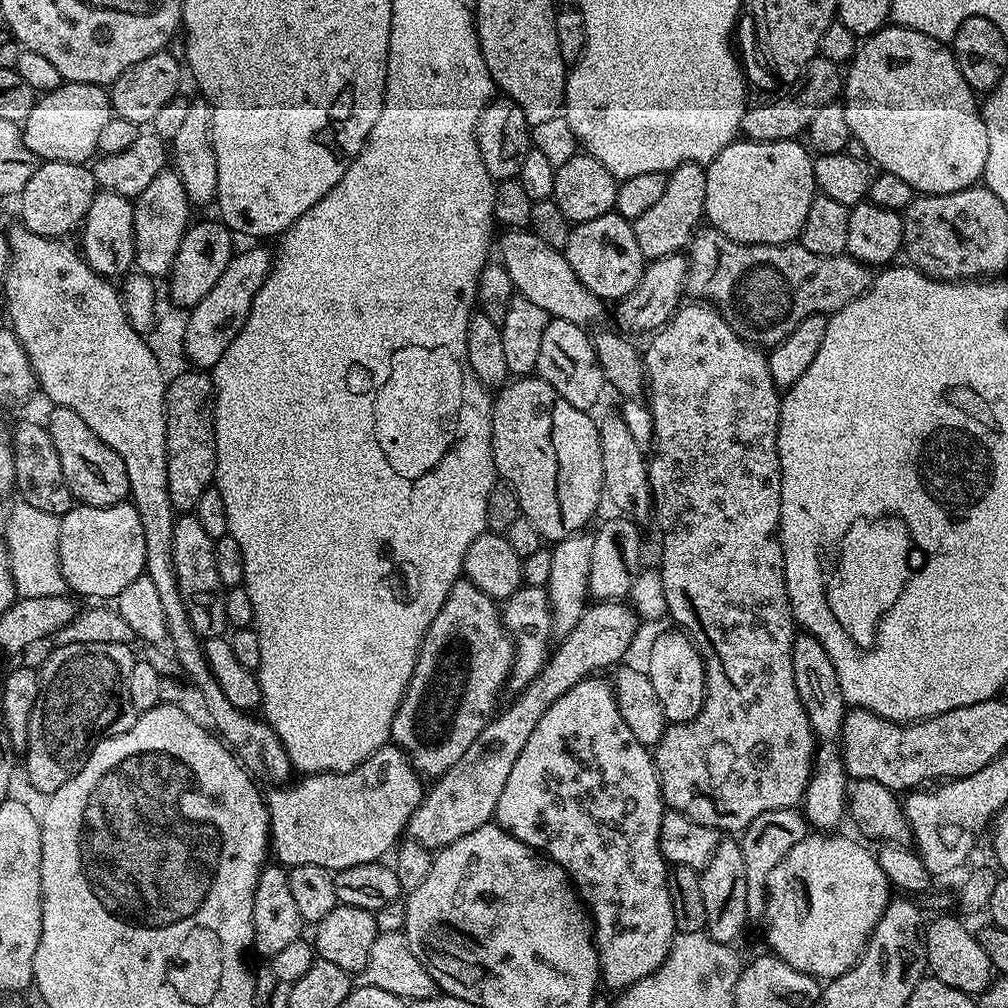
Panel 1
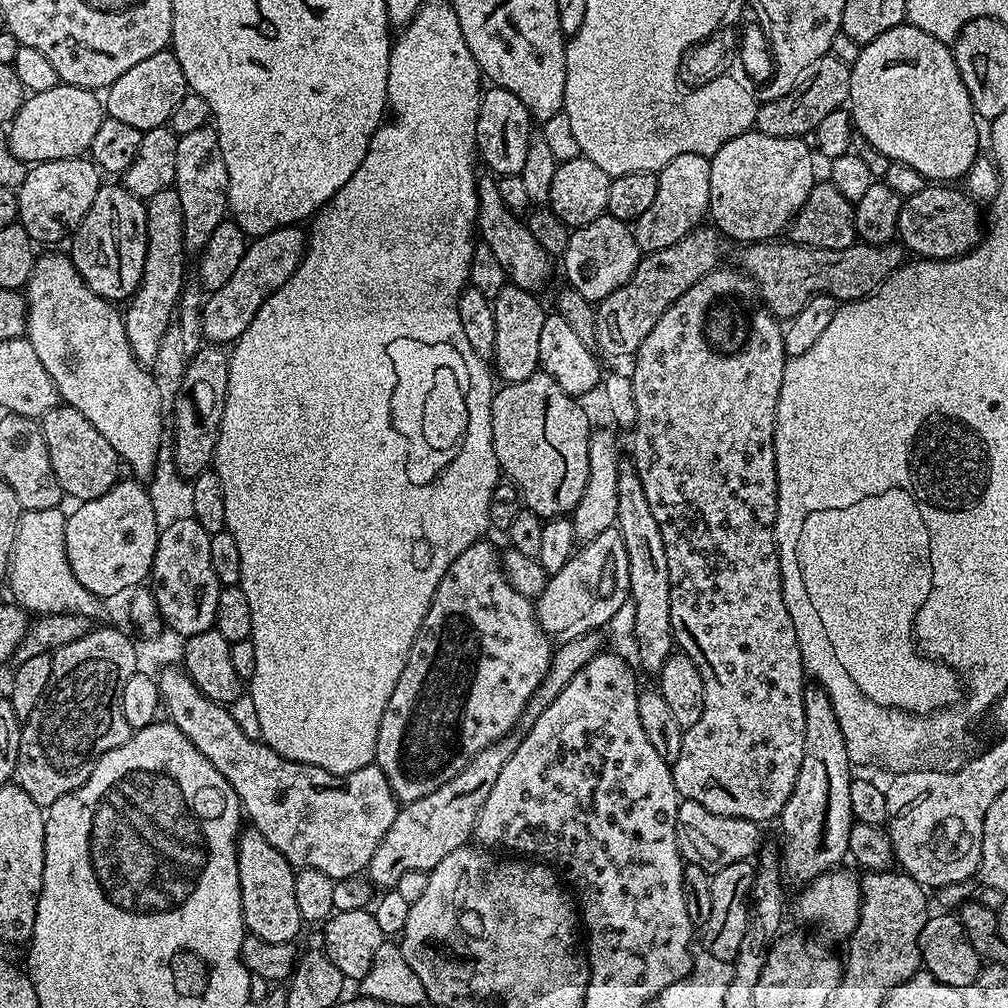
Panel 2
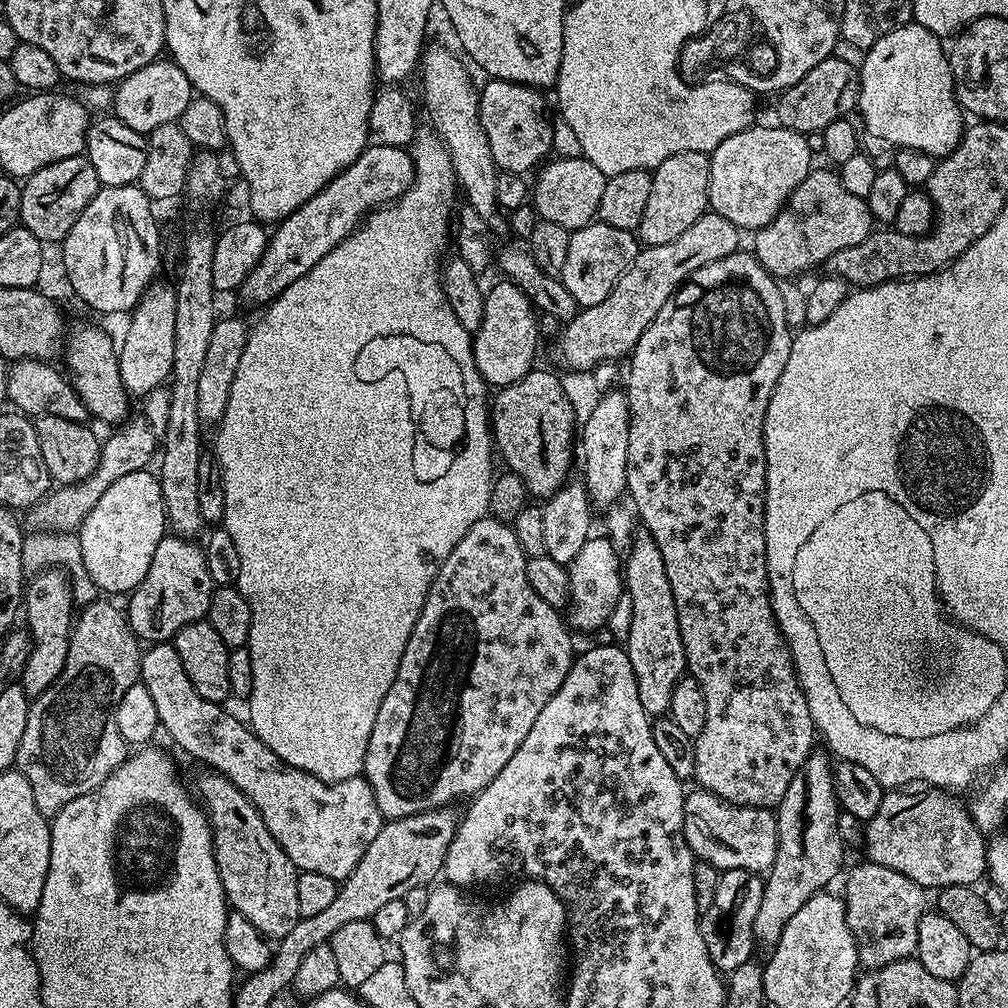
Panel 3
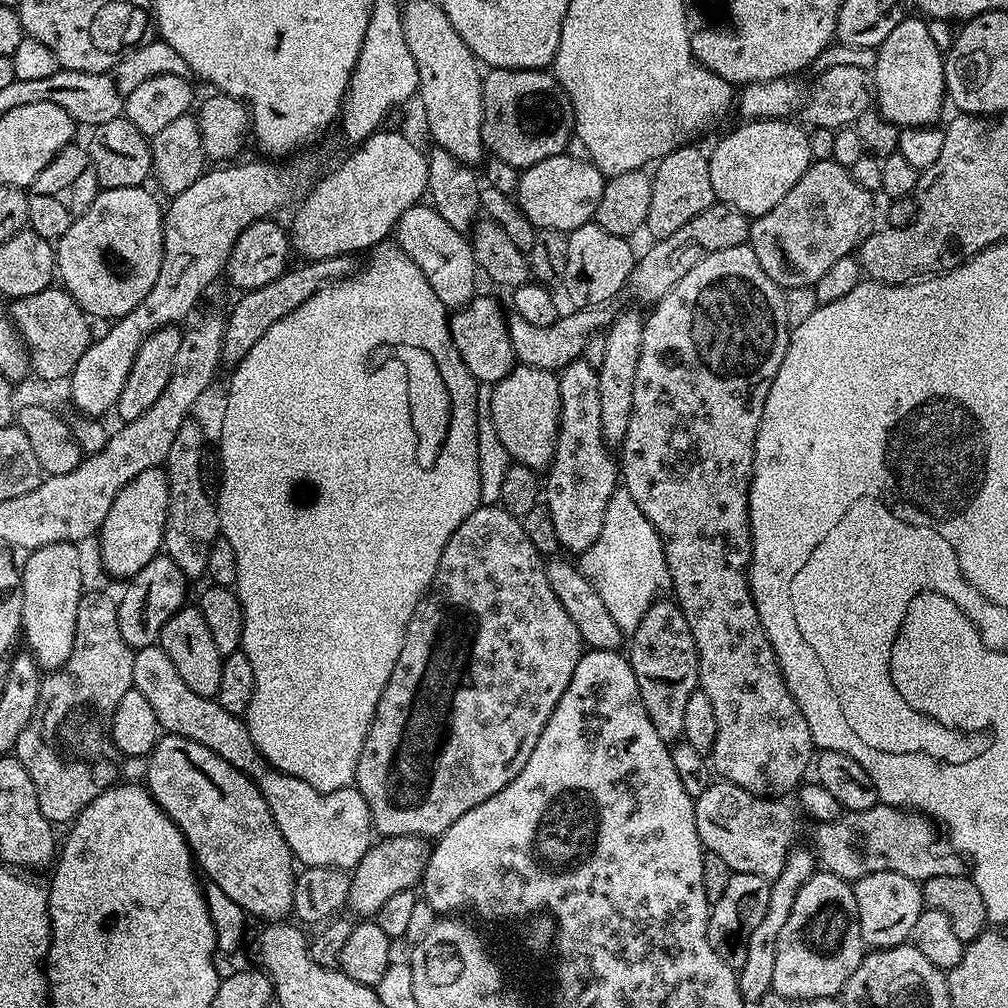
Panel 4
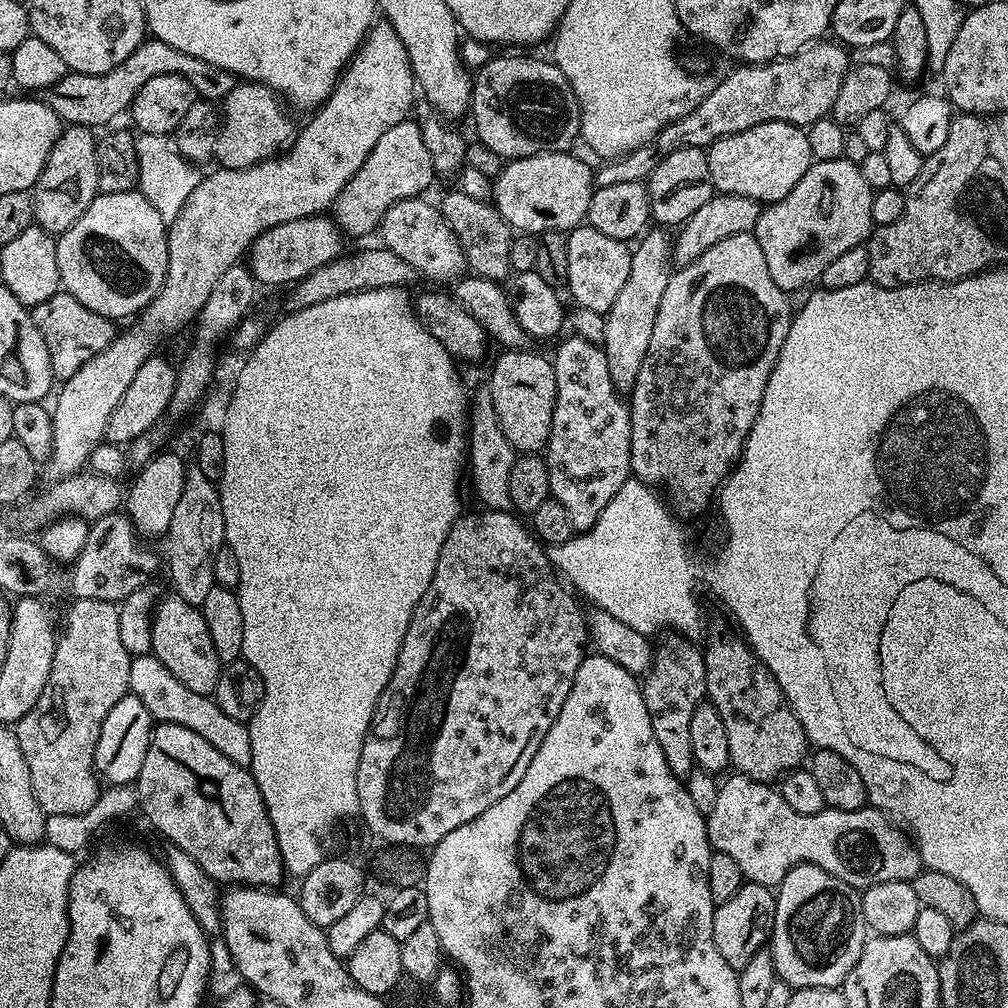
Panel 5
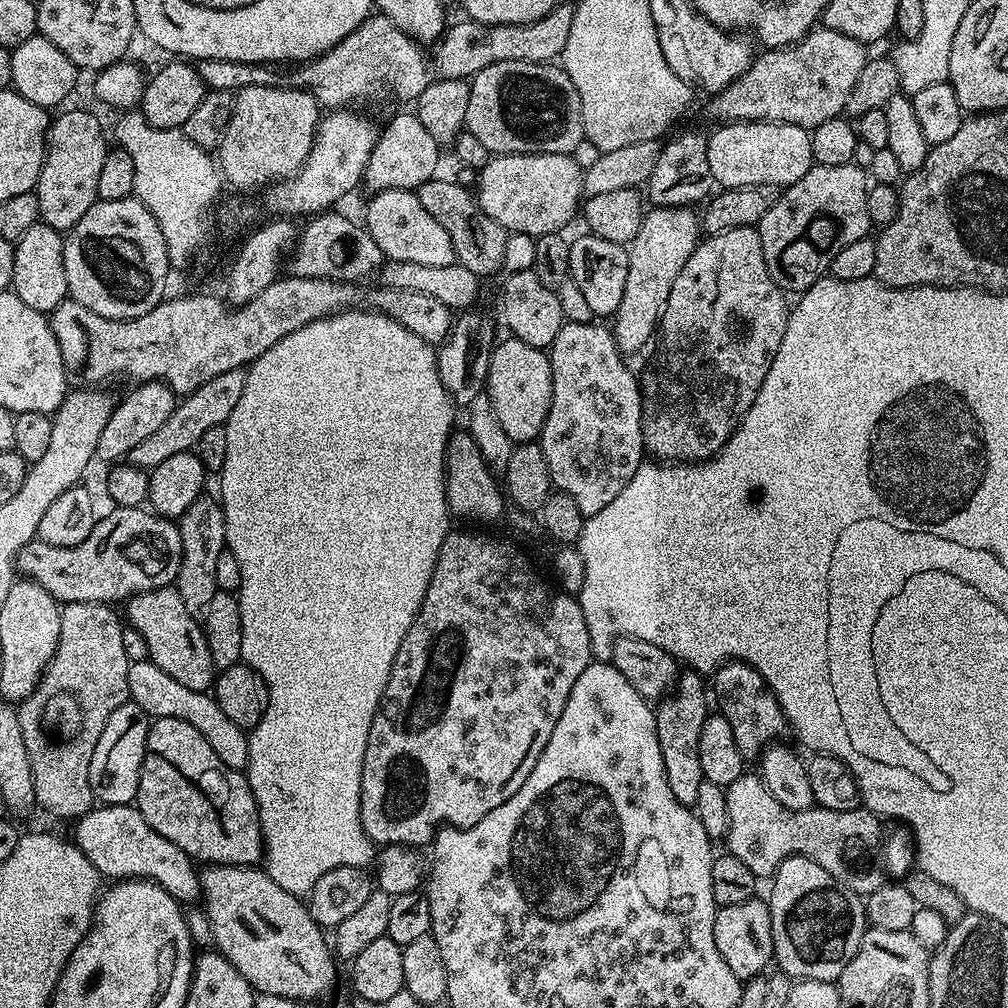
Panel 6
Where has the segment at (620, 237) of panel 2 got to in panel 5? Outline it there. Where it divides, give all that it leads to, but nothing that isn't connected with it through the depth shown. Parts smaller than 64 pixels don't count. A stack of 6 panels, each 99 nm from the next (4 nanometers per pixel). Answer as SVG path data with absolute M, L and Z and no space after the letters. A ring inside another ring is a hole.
M581 226L567 233L570 255L566 265L569 292L588 312L606 314L610 306L614 306L614 298L626 286L626 278L630 274L632 248L625 241L609 238L607 234L598 234L598 230Z

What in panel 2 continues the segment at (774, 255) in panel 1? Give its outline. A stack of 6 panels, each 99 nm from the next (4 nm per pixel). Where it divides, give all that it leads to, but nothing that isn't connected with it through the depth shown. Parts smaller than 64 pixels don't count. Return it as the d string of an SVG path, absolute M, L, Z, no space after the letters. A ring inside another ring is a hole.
M752 242L741 254L743 271L752 277L765 308L777 318L791 318L815 296L830 295L837 302L860 300L869 296L900 269L906 252L899 243L865 244L857 242L842 250L805 248L785 242Z

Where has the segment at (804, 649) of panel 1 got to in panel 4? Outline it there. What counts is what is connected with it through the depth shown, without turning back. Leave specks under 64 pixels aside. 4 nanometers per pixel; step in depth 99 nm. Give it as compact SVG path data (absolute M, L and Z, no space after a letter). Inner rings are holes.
M793 847L786 858L786 866L776 880L771 881L770 906L766 906L766 914L762 922L750 934L750 942L746 949L746 962L742 962L736 974L738 990L742 994L745 1005L755 1006L762 994L772 991L774 982L774 961L778 955L778 934L782 934L782 926L786 926L786 918L790 918L790 910L794 906L794 898L798 898L798 890L802 890L805 882L817 871L818 861L813 849Z

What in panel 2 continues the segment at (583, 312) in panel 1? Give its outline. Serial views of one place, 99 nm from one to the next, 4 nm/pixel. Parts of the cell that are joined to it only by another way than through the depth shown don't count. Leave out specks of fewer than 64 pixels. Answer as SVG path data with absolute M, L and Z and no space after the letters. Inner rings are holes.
M484 174L477 179L476 197L478 210L475 225L479 239L490 246L494 258L498 258L511 283L520 288L540 290L552 276L553 257L549 256L546 250L542 250L542 246L538 246L534 234L530 234L527 223L504 205L499 183L491 175Z

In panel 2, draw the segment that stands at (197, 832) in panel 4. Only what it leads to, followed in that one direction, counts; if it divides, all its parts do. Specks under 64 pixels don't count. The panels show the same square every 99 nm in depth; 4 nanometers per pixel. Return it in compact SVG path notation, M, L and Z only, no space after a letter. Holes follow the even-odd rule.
M248 826L240 833L236 842L236 861L238 862L238 882L242 890L242 914L245 929L251 935L262 938L262 942L293 943L302 929L298 914L298 901L294 898L294 878L296 872L292 863L257 828Z

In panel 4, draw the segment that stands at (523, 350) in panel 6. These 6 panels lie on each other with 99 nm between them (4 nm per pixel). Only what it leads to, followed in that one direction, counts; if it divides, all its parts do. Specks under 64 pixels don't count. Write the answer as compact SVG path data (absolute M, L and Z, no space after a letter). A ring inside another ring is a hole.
M525 364L512 369L512 373L502 378L493 388L493 422L498 437L509 451L511 459L517 464L524 464L527 468L537 470L547 469L554 458L556 449L556 435L560 429L560 378L557 373L547 372L541 368L531 368Z

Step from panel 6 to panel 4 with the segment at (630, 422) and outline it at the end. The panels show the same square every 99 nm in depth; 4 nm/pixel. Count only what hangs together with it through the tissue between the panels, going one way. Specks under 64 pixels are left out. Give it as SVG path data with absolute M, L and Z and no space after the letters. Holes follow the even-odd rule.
M581 358L570 362L562 369L560 378L560 429L556 435L554 458L546 469L546 479L542 484L542 500L550 518L554 518L554 531L558 533L558 542L565 553L585 552L598 534L602 534L602 522L606 522L606 506L610 498L618 491L618 460L613 449L602 434L602 402L598 402L598 371Z

